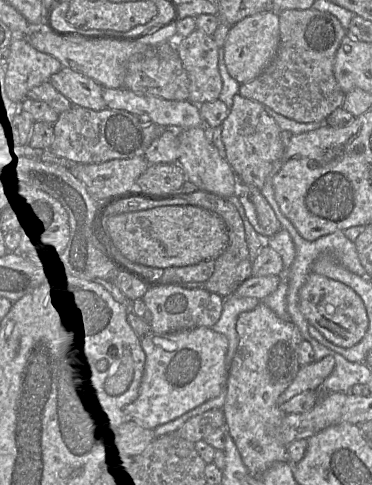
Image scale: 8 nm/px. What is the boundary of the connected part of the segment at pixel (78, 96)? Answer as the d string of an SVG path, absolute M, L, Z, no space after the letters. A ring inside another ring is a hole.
M62 67L57 73L51 75L49 82L73 105L94 111L107 108L102 97L103 87L84 74Z

